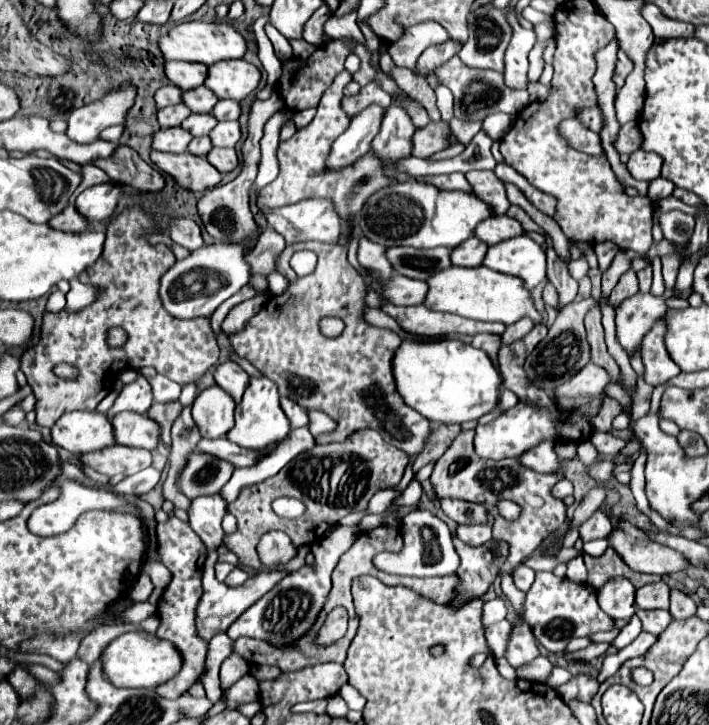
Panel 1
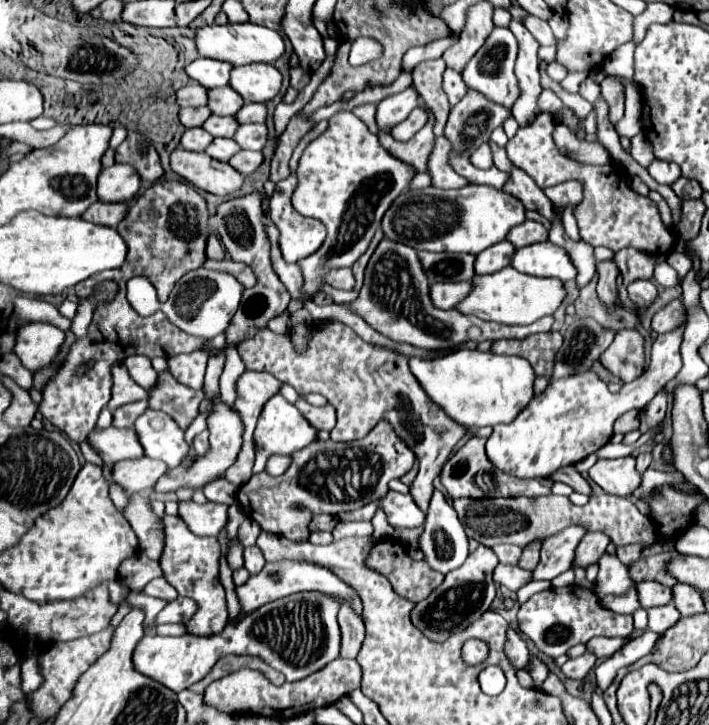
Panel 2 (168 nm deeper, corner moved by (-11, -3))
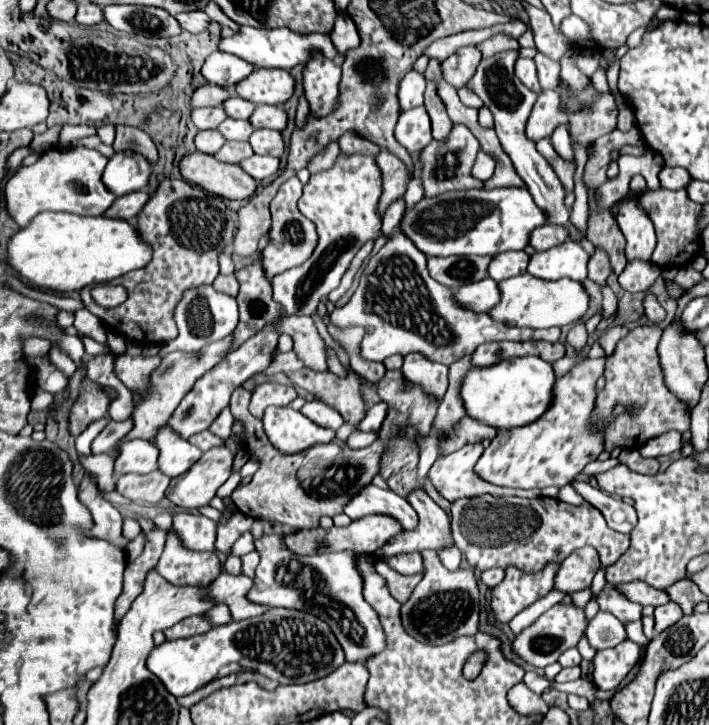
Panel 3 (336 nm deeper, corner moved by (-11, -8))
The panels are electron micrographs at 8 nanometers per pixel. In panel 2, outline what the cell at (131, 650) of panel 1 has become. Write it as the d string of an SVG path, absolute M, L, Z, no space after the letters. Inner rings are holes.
M301 592L287 598L269 602L251 614L241 616L241 620L227 622L219 634L197 638L195 634L185 634L179 638L171 636L151 636L147 634L135 648L133 662L135 668L171 688L181 692L191 684L199 682L209 674L215 662L227 654L247 654L257 656L271 668L279 670L287 682L303 680L309 674L325 668L329 662L339 658L341 630L337 624L337 612L341 602L319 592Z

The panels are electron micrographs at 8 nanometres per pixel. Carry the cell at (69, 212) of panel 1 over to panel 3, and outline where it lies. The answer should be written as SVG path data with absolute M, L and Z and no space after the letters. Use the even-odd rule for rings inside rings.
M135 191L131 195L117 197L115 203L105 211L105 215L111 219L123 219L127 223L133 223L135 217L139 215L139 211L143 209L143 205L147 203L147 199L149 199L149 195L145 191Z

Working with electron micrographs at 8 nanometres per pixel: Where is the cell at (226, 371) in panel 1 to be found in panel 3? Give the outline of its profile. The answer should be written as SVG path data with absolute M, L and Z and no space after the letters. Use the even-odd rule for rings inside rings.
M261 383L253 389L251 393L251 403L249 403L249 411L253 417L261 419L263 411L269 405L289 405L293 399L297 397L297 389L293 385L277 385L277 383Z

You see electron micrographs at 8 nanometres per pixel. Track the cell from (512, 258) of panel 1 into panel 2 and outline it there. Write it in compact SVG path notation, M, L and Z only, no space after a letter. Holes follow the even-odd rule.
M539 242L535 246L519 248L513 256L515 270L531 276L551 276L563 282L575 278L575 266L571 266L571 258L567 258L567 250L555 246L551 242Z

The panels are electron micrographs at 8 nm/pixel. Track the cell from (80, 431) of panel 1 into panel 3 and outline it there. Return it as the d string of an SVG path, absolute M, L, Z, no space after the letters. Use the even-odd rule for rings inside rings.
M131 439L119 445L115 457L115 475L151 473L155 469L157 469L157 451L151 441Z

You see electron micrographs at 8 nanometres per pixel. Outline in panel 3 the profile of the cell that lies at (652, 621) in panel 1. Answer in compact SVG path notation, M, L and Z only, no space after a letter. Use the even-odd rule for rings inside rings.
M669 601L669 603L663 605L663 607L655 607L655 613L653 613L653 617L655 617L655 633L659 635L661 631L665 631L665 629L671 627L673 623L677 623L681 615L683 615L683 611L681 611L679 605L673 603L673 601Z

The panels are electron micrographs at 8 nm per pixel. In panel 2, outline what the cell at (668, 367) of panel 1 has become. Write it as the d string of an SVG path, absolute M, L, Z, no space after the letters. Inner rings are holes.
M679 298L671 300L667 306L663 306L655 316L653 316L653 332L657 334L663 334L663 332L671 332L675 330L685 318L685 306Z

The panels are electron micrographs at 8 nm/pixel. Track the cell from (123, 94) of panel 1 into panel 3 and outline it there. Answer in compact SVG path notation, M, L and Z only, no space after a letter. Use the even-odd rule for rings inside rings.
M87 147L75 149L49 149L45 151L37 163L29 167L17 169L7 181L7 211L19 227L25 227L37 213L43 211L63 211L75 215L103 215L115 195L107 191L101 183L101 173L105 169L107 159Z

